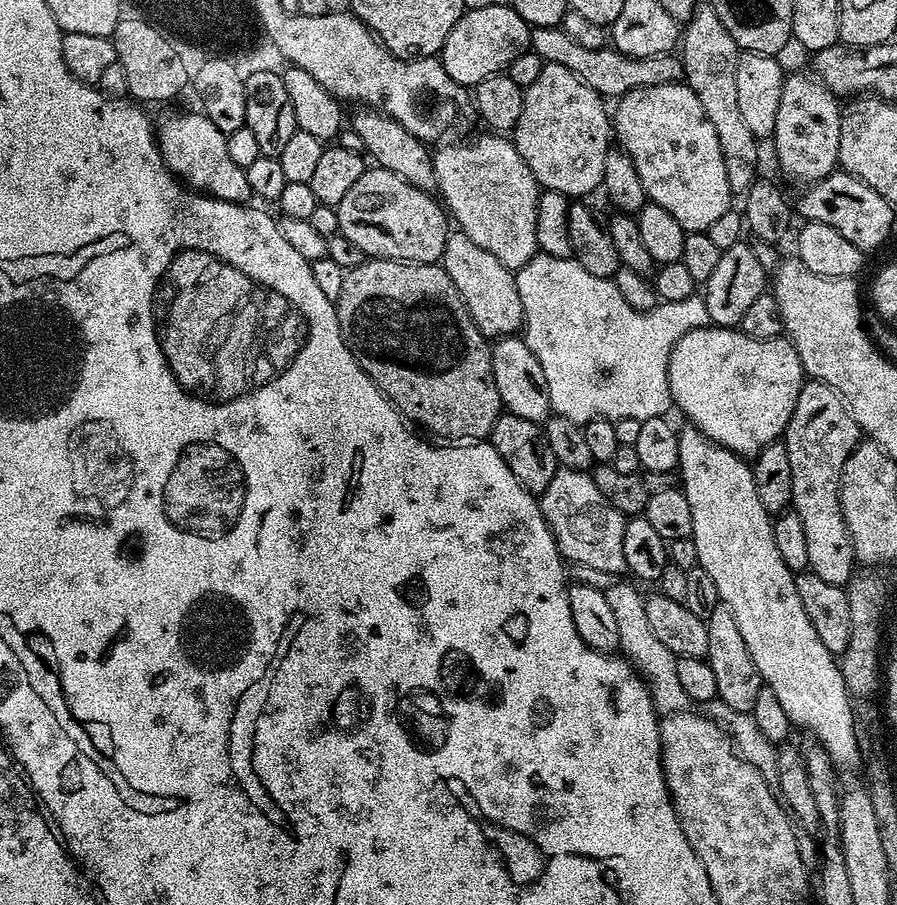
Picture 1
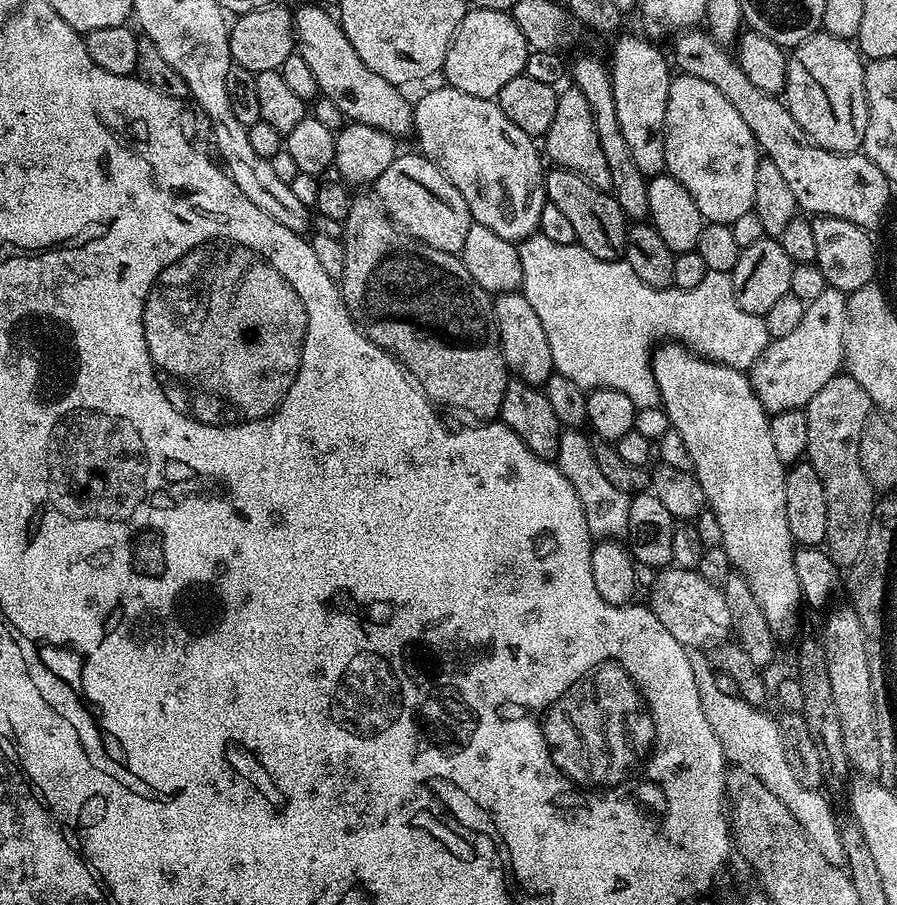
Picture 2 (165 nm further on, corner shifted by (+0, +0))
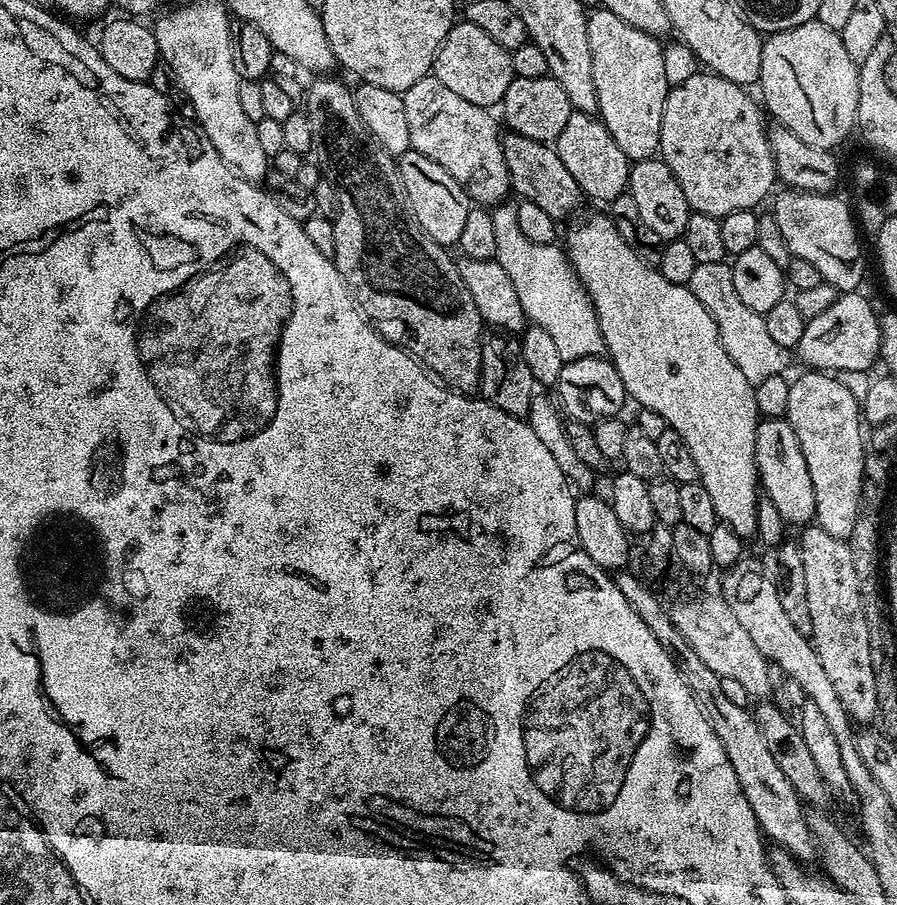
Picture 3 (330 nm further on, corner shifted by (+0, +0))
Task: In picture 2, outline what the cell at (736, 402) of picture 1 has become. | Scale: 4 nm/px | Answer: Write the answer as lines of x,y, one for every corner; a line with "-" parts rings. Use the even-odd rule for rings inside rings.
826,290
803,309
800,320
789,332
777,336
765,346
750,369
750,383
759,407
775,414
799,409
808,403
824,381
833,375
828,365
832,348
842,344
842,321
846,316
845,301
835,291

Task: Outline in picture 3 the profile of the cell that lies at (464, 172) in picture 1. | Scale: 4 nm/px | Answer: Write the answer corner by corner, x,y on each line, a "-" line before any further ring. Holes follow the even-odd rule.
435,74
414,82
402,94
406,106
406,126
410,130
411,151
442,166
450,178
464,185
469,201
480,206
495,206
509,195
508,171
504,161
501,125
489,109
458,98
454,90
442,86

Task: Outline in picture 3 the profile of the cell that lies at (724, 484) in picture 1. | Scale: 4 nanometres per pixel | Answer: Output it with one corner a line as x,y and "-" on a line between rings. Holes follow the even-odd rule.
604,214
604,216
592,216
589,220
584,220
580,225
577,226
576,229
573,230
572,233
568,236
568,244
566,243
566,251
568,254
568,260
572,263
572,267
575,268
577,276
580,277
580,283
583,284
584,289
588,291
588,297
592,299
593,306
596,307
596,317
600,320
600,329
602,330
602,334
604,335
604,346
607,352
607,355
610,357
612,364
618,370
618,374
622,378
622,382
624,383
624,388
627,390
629,397
634,401
637,400
637,405
640,408
649,408
650,410
654,410
658,414
662,414
662,418
668,423
670,428
674,430
678,430
678,434
682,434
682,442
686,442
686,446
690,446
690,455
694,457
694,462
698,465
698,474
700,475
699,483
702,486
706,486
707,492
710,494
710,499
714,501
714,510
716,511
716,518
719,523
726,524
728,527
732,528
736,533
738,533
741,538
749,538
748,536
757,535
758,532
758,523
757,523
757,504
761,500
762,492
760,487
760,474
756,471
756,427
759,426
762,414
758,410
758,406
756,405
756,390
753,384
749,382
746,378
746,374
742,374
742,370
738,365
732,361
730,358
730,354
726,354
726,350
722,346
722,342
720,341
720,335
718,334
718,326
714,322
714,318
710,318
710,314
708,313
708,308
706,306
702,306
702,302
698,302
698,298
694,298
694,294
688,289
687,286
682,284
675,284
674,282
670,282
666,277
661,274
655,267
652,268
647,264
646,261
643,260
642,257
636,256
636,252
631,248
630,245
627,244
625,233
622,233
617,230
616,224
612,220
611,215

